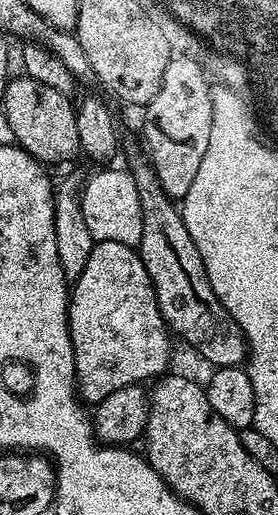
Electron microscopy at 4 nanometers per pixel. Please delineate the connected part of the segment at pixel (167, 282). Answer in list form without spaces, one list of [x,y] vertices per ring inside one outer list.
[[[136,143],[127,147],[126,166],[135,179],[137,197],[141,197],[143,216],[137,250],[145,265],[145,273],[149,273],[167,330],[172,336],[180,335],[205,362],[211,363],[212,368],[240,366],[249,354],[243,330],[237,321],[233,321],[225,305],[221,305],[217,293],[213,293],[209,273],[205,273],[205,261],[201,261],[201,253],[197,253],[197,245],[193,245],[193,237],[189,237],[189,229],[185,229],[182,210],[176,200],[161,189],[161,181],[155,179],[154,169],[141,154],[140,144]]]

